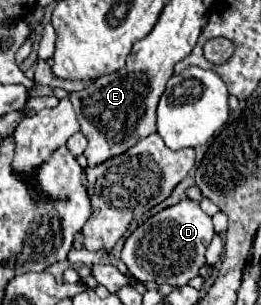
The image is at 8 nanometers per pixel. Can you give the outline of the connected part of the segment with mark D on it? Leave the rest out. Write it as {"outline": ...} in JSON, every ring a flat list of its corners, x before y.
{"outline":[[182,199,180,203,158,211,154,217,138,225,138,229,132,231,132,235,126,239,120,257,138,281,182,287,198,275,200,267,206,265,204,253,212,235,212,219,200,209,200,203,192,199]]}

